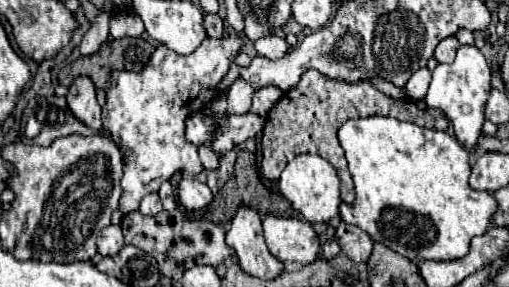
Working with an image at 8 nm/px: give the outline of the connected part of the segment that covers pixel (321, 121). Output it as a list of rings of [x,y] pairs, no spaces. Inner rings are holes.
[[[306,70],[298,82],[296,88],[290,92],[284,92],[280,102],[272,106],[272,110],[266,116],[264,124],[264,136],[261,140],[262,162],[260,173],[268,180],[278,180],[284,166],[298,154],[310,152],[326,158],[338,172],[342,190],[340,198],[346,204],[352,204],[354,200],[354,184],[352,176],[348,172],[348,164],[344,158],[344,150],[338,142],[338,128],[350,120],[350,118],[364,118],[364,116],[392,116],[398,120],[408,120],[414,122],[422,128],[434,128],[434,130],[448,130],[448,120],[446,118],[434,118],[424,110],[418,110],[414,104],[406,104],[402,100],[394,100],[382,92],[378,92],[374,86],[368,82],[356,82],[356,84],[346,84],[346,82],[336,82],[330,78],[324,78],[318,70]]]

